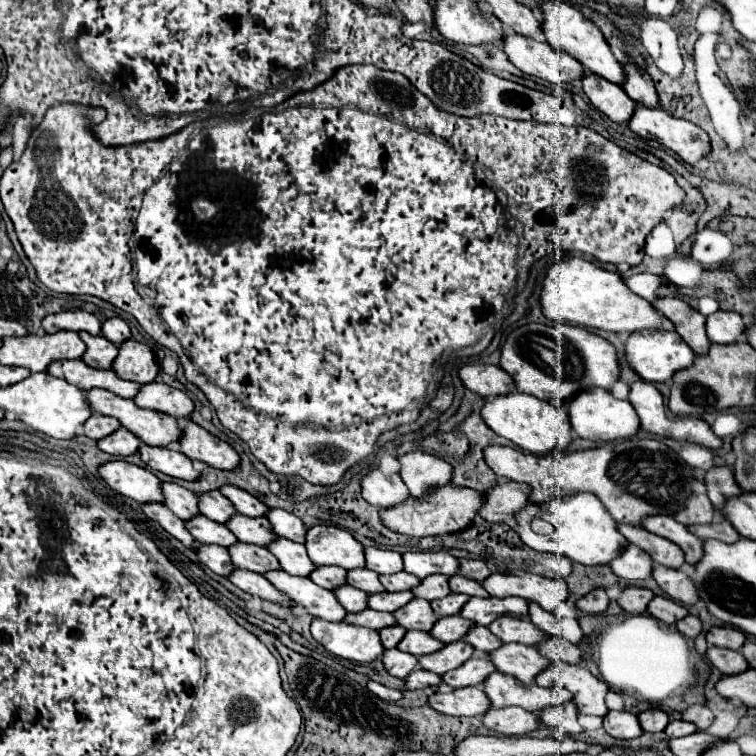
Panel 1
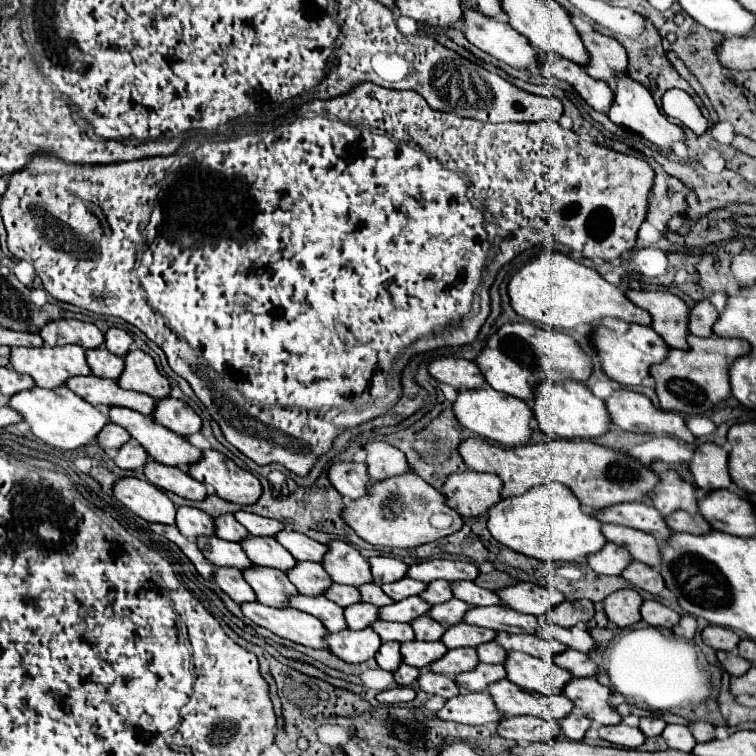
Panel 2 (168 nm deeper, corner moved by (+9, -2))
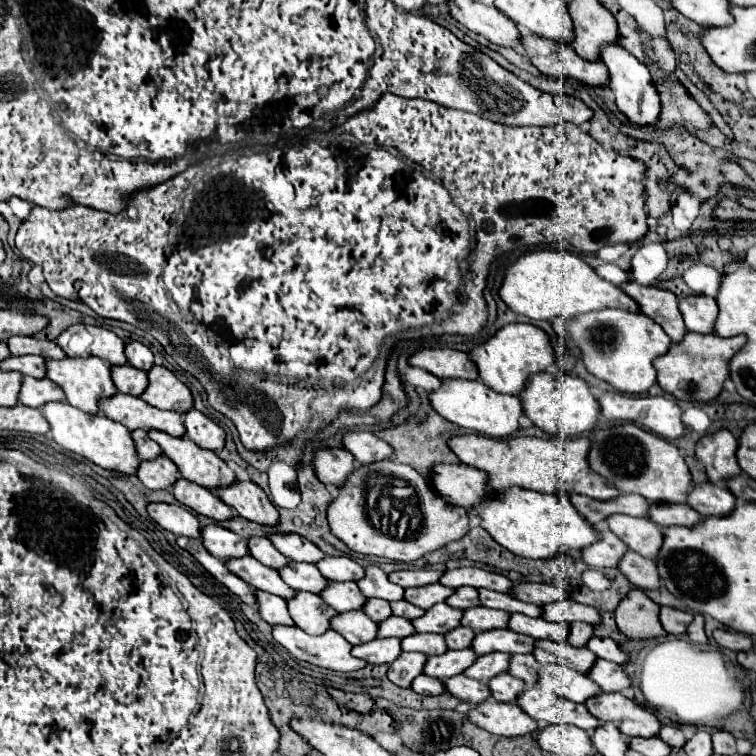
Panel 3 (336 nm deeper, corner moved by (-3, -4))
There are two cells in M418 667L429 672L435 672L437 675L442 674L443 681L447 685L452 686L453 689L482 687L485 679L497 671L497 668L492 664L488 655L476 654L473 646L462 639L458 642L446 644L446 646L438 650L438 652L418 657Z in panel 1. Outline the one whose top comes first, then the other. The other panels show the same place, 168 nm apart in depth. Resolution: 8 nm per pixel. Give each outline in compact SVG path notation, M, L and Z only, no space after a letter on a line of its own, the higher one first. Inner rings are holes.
M461 639L458 642L446 644L438 652L418 657L418 667L429 672L435 672L437 675L443 675L449 670L465 664L475 654L473 646Z
M475 654L465 664L449 670L442 675L443 681L453 689L465 687L482 687L486 678L495 673L497 668L488 655Z

